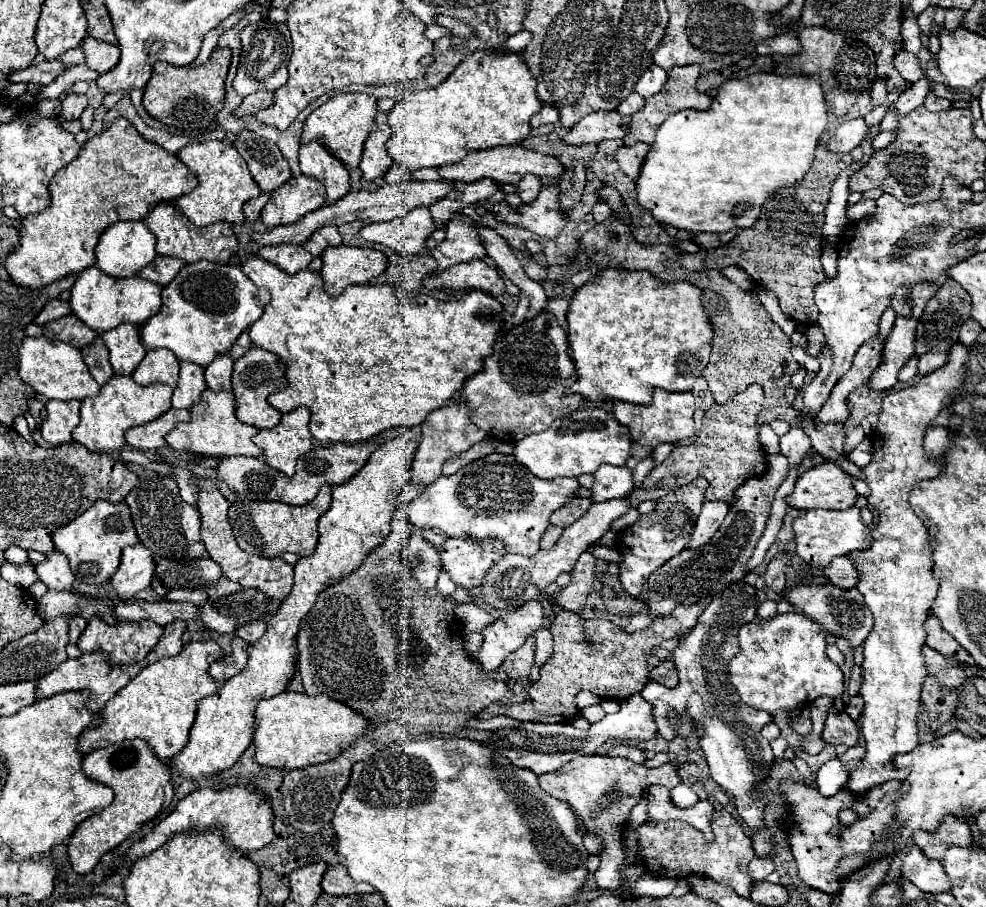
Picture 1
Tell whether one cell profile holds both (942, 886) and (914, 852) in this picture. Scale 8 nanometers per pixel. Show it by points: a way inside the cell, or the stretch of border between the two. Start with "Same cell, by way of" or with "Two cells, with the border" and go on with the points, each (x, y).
Same cell, by way of (935, 883)

